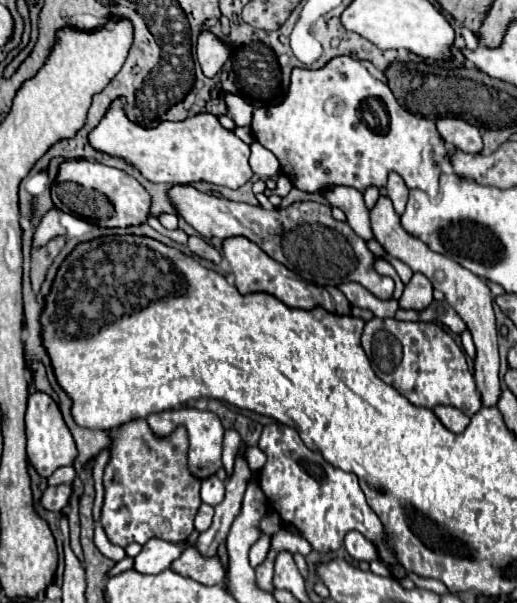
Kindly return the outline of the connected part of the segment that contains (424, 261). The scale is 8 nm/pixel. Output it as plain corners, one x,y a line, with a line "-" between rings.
379,196
377,204
369,210
369,216
371,216
373,236
379,240
379,244
391,256
395,256
401,262
405,262
413,272
425,274
433,282
433,288
441,290
445,294
447,302
463,318
463,322
467,324
467,328
473,334
473,342
475,342
475,348
477,348
477,356
475,356
475,382
477,382
477,390
481,394
481,402
483,402
485,408
497,406
497,402
501,398
499,346
497,346
497,326
495,326
495,314
493,314
493,294
487,288
487,284
479,276
475,276
473,272
469,272
467,268
457,264
455,260
433,252
425,242
421,242
419,238
407,234
401,228
399,216
393,210
393,204
391,204
391,200
387,196

